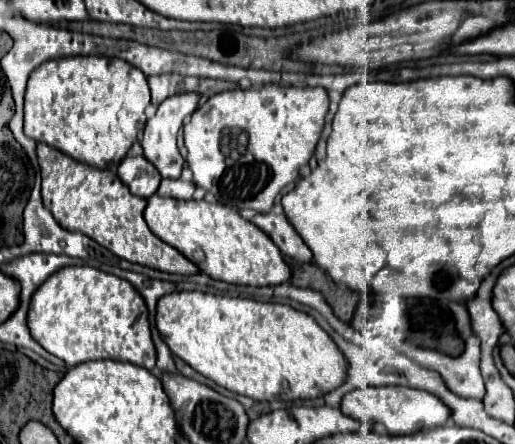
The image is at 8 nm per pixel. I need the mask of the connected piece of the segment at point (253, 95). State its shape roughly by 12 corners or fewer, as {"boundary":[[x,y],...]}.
{"boundary":[[324,88],[212,96],[184,124],[194,184],[270,212],[314,156]]}

